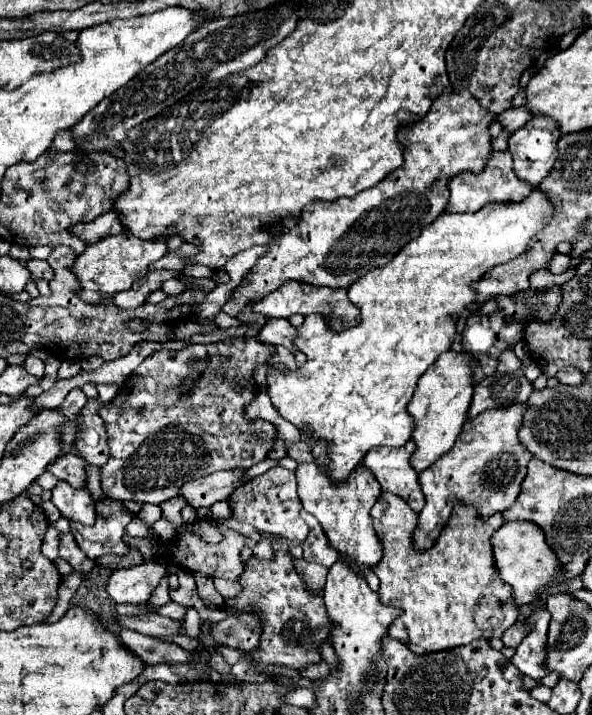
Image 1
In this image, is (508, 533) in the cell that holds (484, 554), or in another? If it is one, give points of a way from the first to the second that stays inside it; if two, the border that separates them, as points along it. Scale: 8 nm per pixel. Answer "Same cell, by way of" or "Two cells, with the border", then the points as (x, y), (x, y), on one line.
Two cells, with the border (506, 522), (498, 530), (494, 531), (491, 542), (494, 548), (494, 561), (499, 571), (499, 578), (502, 578), (503, 582), (510, 585)

